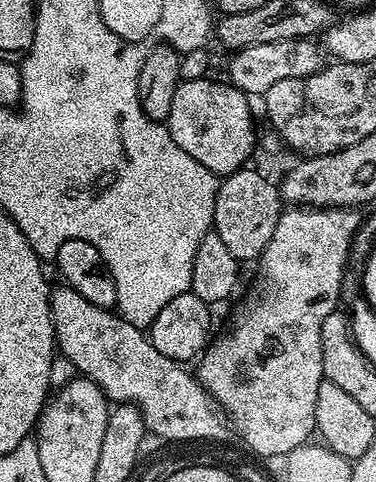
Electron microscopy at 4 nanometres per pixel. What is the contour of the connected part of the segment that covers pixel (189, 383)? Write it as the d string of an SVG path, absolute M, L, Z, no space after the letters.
M55 286L51 290L51 321L58 351L65 358L69 358L69 362L73 362L76 373L82 379L92 380L106 394L108 401L115 404L132 404L138 408L152 437L155 435L163 440L219 442L224 439L222 436L229 432L226 412L203 389L198 379L192 373L190 376L180 361L165 358L165 354L161 354L161 350L157 350L157 346L151 344L148 333L125 322L125 318L120 316L118 311L93 306L93 302L89 302L89 298L81 298L77 290L66 286Z

